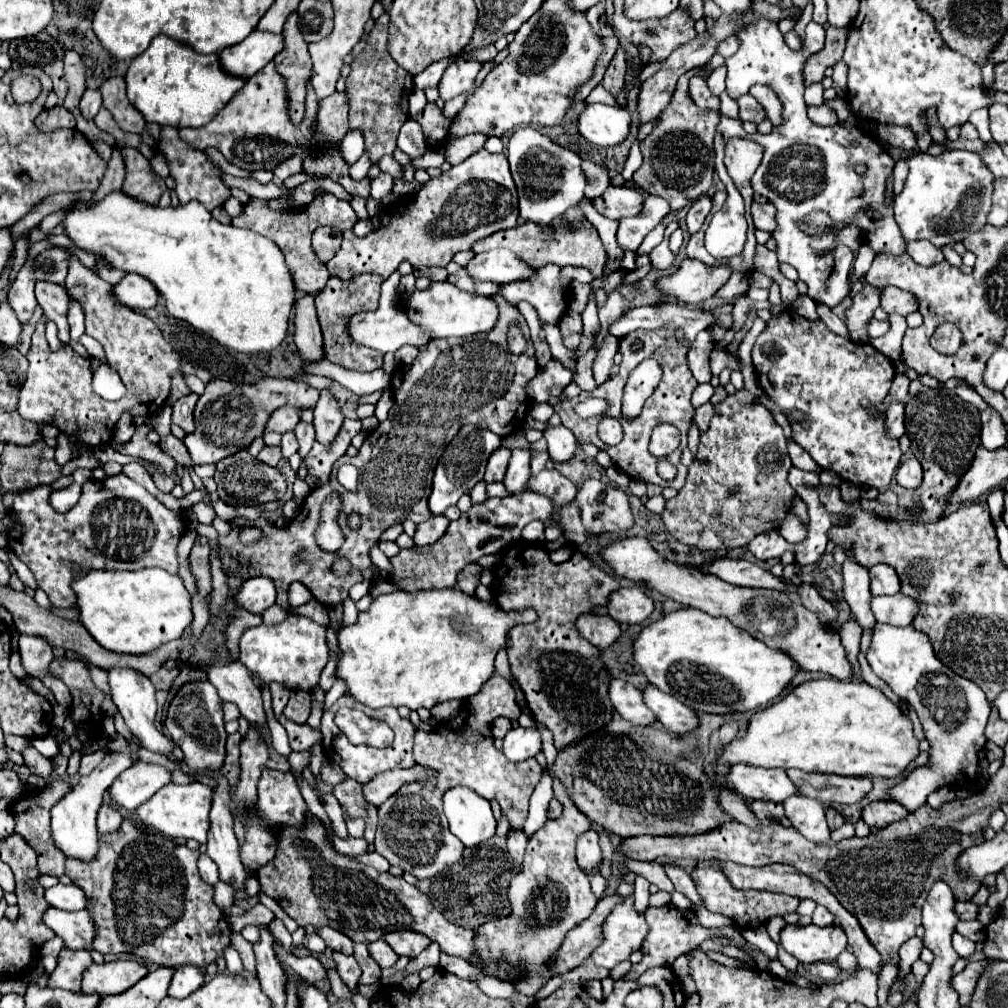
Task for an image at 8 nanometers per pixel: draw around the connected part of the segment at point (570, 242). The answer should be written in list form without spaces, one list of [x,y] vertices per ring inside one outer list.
[[[554,219],[554,223],[550,223],[550,231],[544,231],[544,227],[538,227],[536,223],[522,223],[518,227],[498,231],[496,235],[476,241],[474,253],[498,249],[498,247],[514,251],[516,255],[526,259],[526,263],[530,263],[532,267],[544,267],[548,263],[554,263],[558,267],[572,265],[572,267],[588,269],[594,277],[602,275],[606,263],[606,249],[602,247],[598,231],[590,223],[580,223],[574,231],[562,231],[562,219]]]

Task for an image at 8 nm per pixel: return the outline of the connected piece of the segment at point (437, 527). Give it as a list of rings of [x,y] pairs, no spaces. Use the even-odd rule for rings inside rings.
[[[438,515],[438,517],[432,517],[424,523],[418,525],[416,529],[416,535],[414,535],[414,543],[416,545],[430,545],[430,543],[436,543],[444,533],[446,533],[446,527],[448,527],[448,519],[444,515]]]

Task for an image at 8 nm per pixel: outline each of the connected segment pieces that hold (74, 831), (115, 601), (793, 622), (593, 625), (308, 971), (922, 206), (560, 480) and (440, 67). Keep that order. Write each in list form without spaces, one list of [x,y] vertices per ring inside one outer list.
[[[132,735],[132,739],[128,741],[128,747],[130,747],[128,751],[110,751],[90,775],[80,777],[80,781],[70,789],[70,793],[52,807],[52,837],[66,857],[74,857],[82,861],[94,859],[98,851],[98,831],[96,831],[98,809],[102,805],[104,793],[108,791],[110,783],[114,783],[114,779],[122,771],[126,771],[132,763],[138,761],[140,743],[136,735]]]
[[[142,569],[142,571],[88,571],[74,581],[74,591],[78,595],[80,621],[90,631],[90,635],[106,649],[114,653],[144,655],[160,645],[180,639],[182,633],[192,623],[192,597],[186,591],[178,575],[170,575],[162,569]]]
[[[642,537],[612,543],[604,551],[604,559],[620,577],[626,577],[636,583],[646,583],[662,595],[682,603],[684,607],[700,609],[712,617],[728,617],[736,627],[748,631],[756,639],[764,641],[768,647],[786,651],[804,671],[822,671],[840,681],[850,681],[854,675],[854,669],[846,659],[846,649],[840,643],[838,631],[834,627],[822,627],[822,623],[812,611],[802,607],[798,601],[792,603],[790,597],[784,595],[788,593],[788,585],[782,579],[774,577],[770,571],[760,569],[756,563],[744,559],[718,559],[714,563],[702,565],[702,573],[692,567],[682,567],[666,561]]]
[[[580,615],[576,627],[582,637],[586,637],[598,649],[606,649],[620,637],[618,621],[610,619],[608,615]]]
[[[278,947],[276,957],[282,959],[282,963],[290,965],[292,971],[296,971],[298,975],[302,975],[302,979],[306,979],[308,983],[316,983],[320,979],[326,977],[326,969],[320,965],[320,961],[314,955],[306,955],[306,957],[298,957],[292,951]]]
[[[944,151],[938,157],[916,153],[906,163],[910,165],[910,175],[902,193],[894,199],[894,221],[906,243],[926,239],[936,247],[954,245],[986,225],[994,177],[976,153]]]
[[[544,469],[538,475],[532,475],[526,483],[526,489],[546,495],[548,499],[552,499],[552,503],[556,507],[562,507],[576,497],[574,483],[570,479],[566,479],[564,475],[560,475],[556,469],[552,469],[552,471]]]
[[[444,59],[444,61],[440,61],[440,63],[434,63],[432,67],[424,69],[420,75],[414,77],[414,87],[416,87],[416,89],[438,87],[438,83],[440,83],[444,71],[446,71],[444,67],[448,67],[448,63],[450,63],[450,59]]]

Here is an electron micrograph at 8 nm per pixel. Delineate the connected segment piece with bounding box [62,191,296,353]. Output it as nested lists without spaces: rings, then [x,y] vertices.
[[[114,191],[106,195],[106,199],[90,207],[86,203],[70,207],[62,225],[66,227],[68,237],[78,249],[104,257],[110,265],[114,265],[114,269],[138,271],[138,275],[128,273],[114,287],[116,299],[120,303],[126,303],[126,307],[132,307],[136,311],[152,309],[162,297],[169,315],[188,321],[198,331],[210,335],[224,347],[230,347],[238,353],[272,351],[286,339],[296,289],[282,251],[276,247],[274,241],[250,229],[238,229],[218,223],[216,219],[212,219],[202,203],[190,201],[186,205],[162,209],[156,205],[138,203],[122,191]]]

